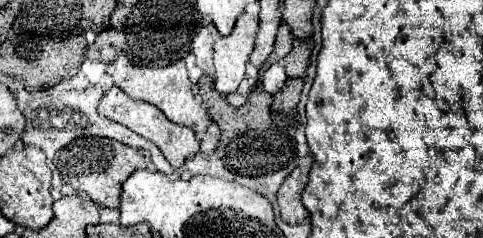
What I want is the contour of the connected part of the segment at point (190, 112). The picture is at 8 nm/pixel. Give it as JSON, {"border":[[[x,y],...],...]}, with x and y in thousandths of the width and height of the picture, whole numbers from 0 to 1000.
{"border":[[[371,252],[371,269],[346,269],[346,277],[300,277],[300,395],[280,395],[271,412],[325,445],[329,462],[337,462],[337,479],[354,513],[387,529],[400,555],[424,555],[429,529],[437,521],[429,462],[416,445],[416,429],[395,387],[395,345],[387,319],[383,252]]]}

